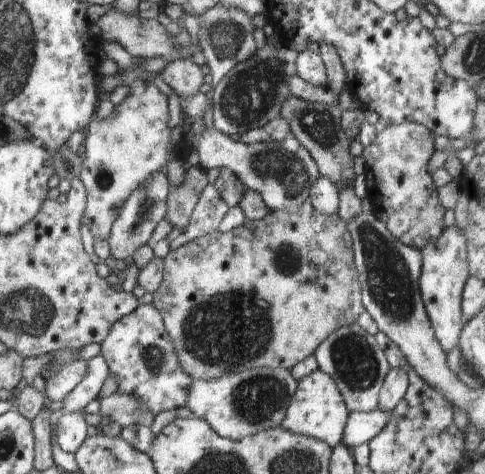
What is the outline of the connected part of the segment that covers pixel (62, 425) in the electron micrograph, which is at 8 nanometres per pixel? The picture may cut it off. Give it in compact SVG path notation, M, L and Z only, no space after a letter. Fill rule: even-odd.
M82 410L58 415L55 425L56 442L64 452L75 453L82 446L88 428L84 414Z

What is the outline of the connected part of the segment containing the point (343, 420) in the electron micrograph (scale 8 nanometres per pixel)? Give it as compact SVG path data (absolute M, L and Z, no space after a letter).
M320 369L314 370L306 378L297 382L281 426L293 433L326 442L330 448L340 444L350 414L336 383Z

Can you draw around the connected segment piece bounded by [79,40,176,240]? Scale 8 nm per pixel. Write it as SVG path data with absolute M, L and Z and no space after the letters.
M99 40L99 47L103 58L114 60L118 65L119 71L123 75L122 84L130 88L129 94L116 105L112 114L108 118L101 120L93 119L86 126L84 141L81 148L81 171L79 179L84 185L87 194L87 205L82 217L84 226L88 227L93 237L100 237L107 240L109 237L113 220L119 213L119 208L127 200L128 195L138 186L143 185L147 178L154 173L166 173L168 162L168 151L176 152L175 144L171 142L172 130L168 129L167 96L160 92L153 83L153 78L158 75L149 73L146 69L137 67L136 59L130 56L119 42Z

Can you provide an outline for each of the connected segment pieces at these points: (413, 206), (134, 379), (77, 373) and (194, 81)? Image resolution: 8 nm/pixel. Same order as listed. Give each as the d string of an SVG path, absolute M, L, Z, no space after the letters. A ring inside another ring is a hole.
M414 121L380 128L374 142L364 147L364 171L367 184L367 197L371 202L371 212L376 215L392 233L405 245L421 249L430 241L435 241L443 231L443 216L446 209L440 204L437 188L428 172L428 161L435 151L435 134Z
M140 304L134 312L117 320L101 342L101 355L118 383L117 393L134 395L154 416L185 406L193 378L181 367L163 318L154 305Z
M74 359L45 379L47 400L64 400L87 375L87 362Z
M176 59L168 62L160 76L180 99L185 99L199 91L204 83L205 73L192 59Z

